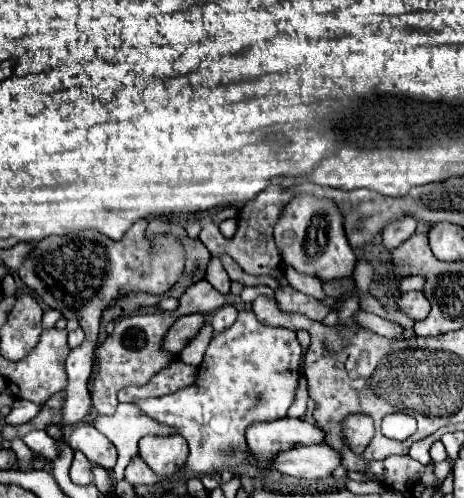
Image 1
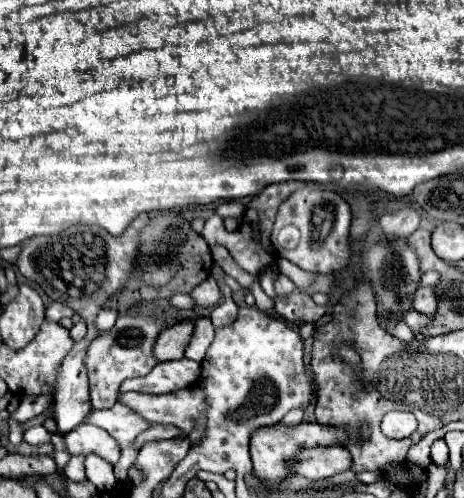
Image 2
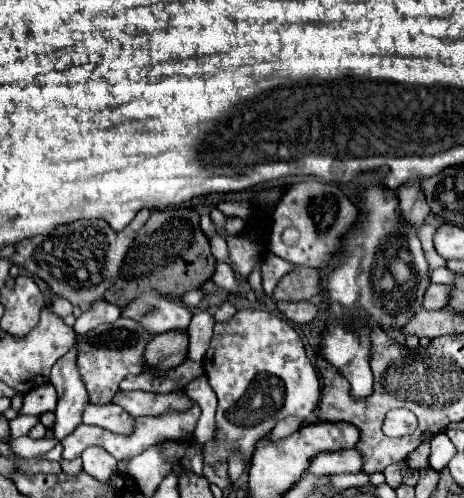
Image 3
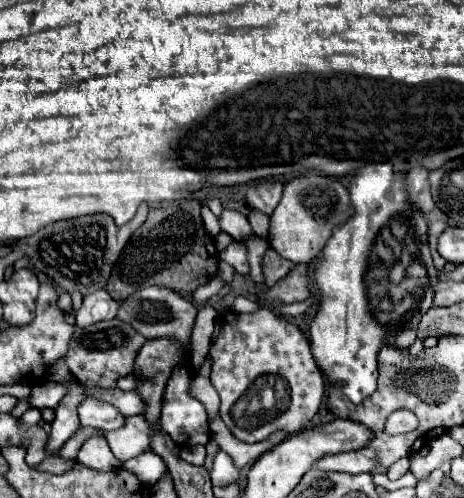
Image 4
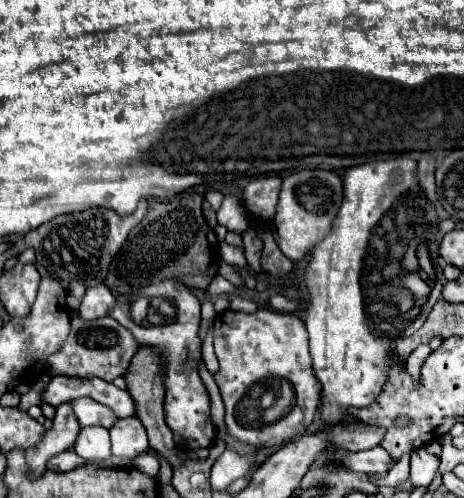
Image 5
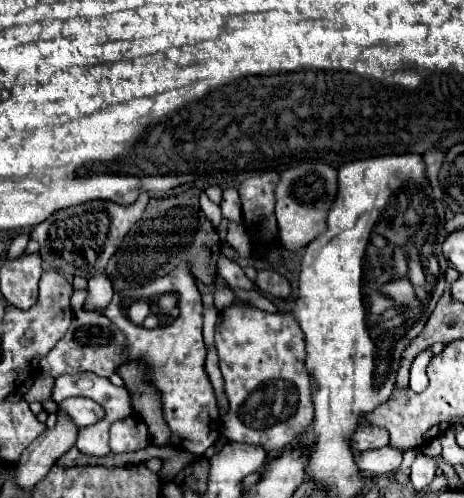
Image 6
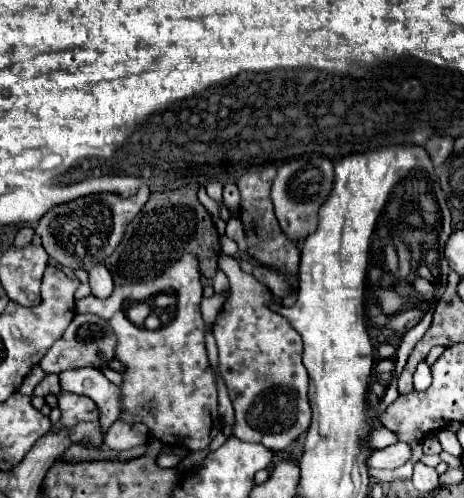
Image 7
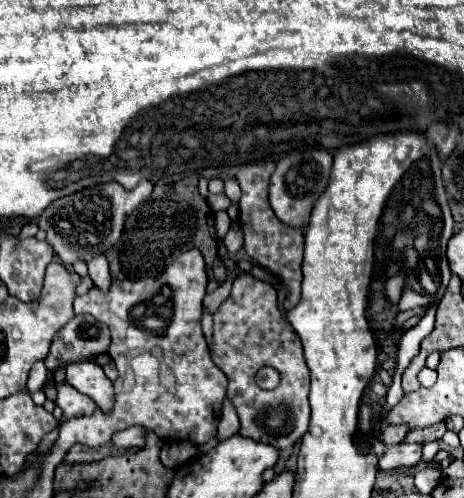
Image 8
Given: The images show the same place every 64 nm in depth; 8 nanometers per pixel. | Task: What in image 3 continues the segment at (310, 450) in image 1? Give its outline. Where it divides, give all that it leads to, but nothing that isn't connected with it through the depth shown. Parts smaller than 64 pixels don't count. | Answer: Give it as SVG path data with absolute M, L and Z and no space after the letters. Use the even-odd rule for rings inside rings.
M338 450L338 452L324 452L320 456L316 456L310 464L310 472L312 474L342 474L342 472L350 472L356 474L360 472L364 466L364 456L360 456L358 450Z

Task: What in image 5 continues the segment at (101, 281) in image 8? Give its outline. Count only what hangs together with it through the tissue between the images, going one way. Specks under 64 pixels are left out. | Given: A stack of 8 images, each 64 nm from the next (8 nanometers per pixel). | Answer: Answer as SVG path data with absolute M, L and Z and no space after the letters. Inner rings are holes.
M98 282L96 286L90 286L82 298L80 304L80 316L82 318L98 318L110 314L114 304L114 296L108 290L104 282Z

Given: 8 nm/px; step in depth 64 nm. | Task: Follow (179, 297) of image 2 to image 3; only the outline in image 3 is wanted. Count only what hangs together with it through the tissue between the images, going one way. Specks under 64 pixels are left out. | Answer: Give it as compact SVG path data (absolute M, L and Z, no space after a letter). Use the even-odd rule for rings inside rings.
M197 289L190 292L187 292L181 297L182 302L186 304L186 306L190 308L195 308L198 306L198 304L201 302L201 300L204 298L205 294L203 290Z

